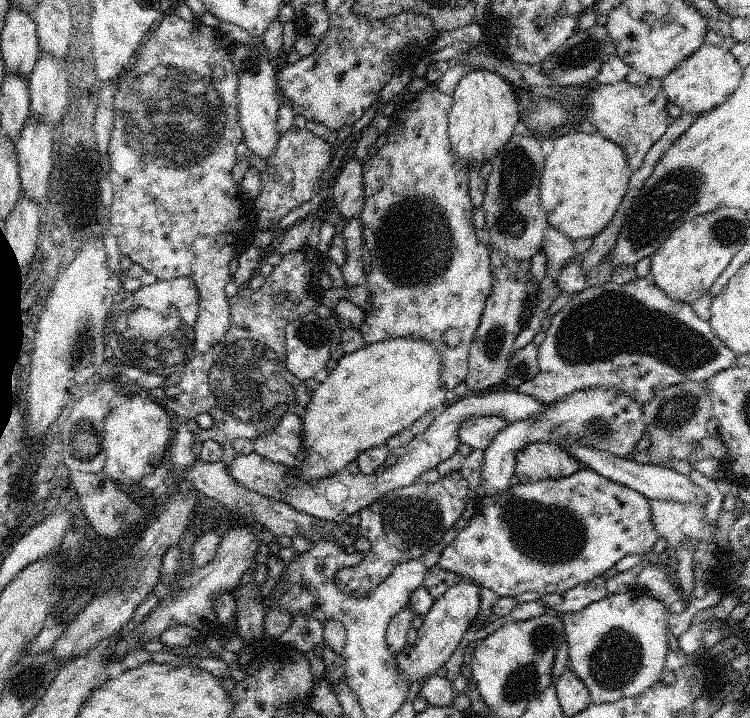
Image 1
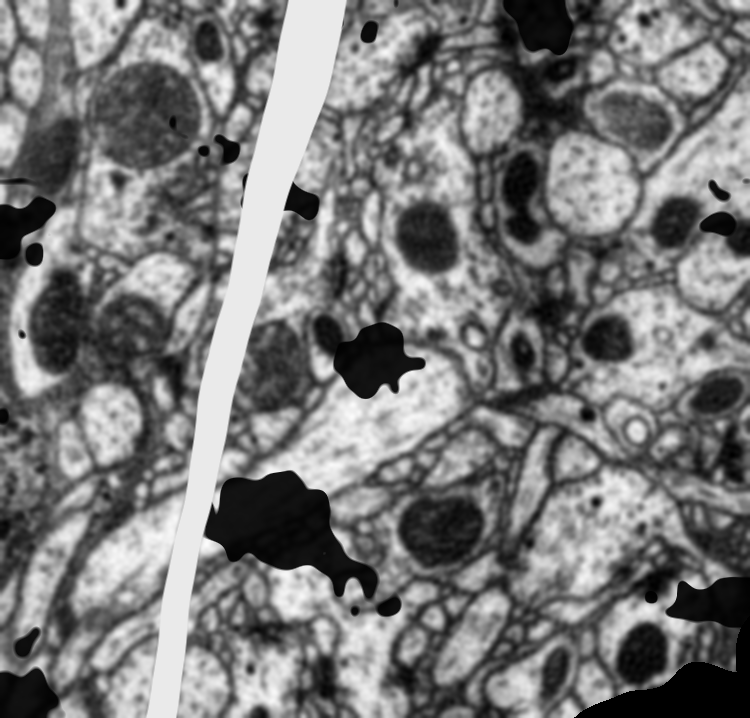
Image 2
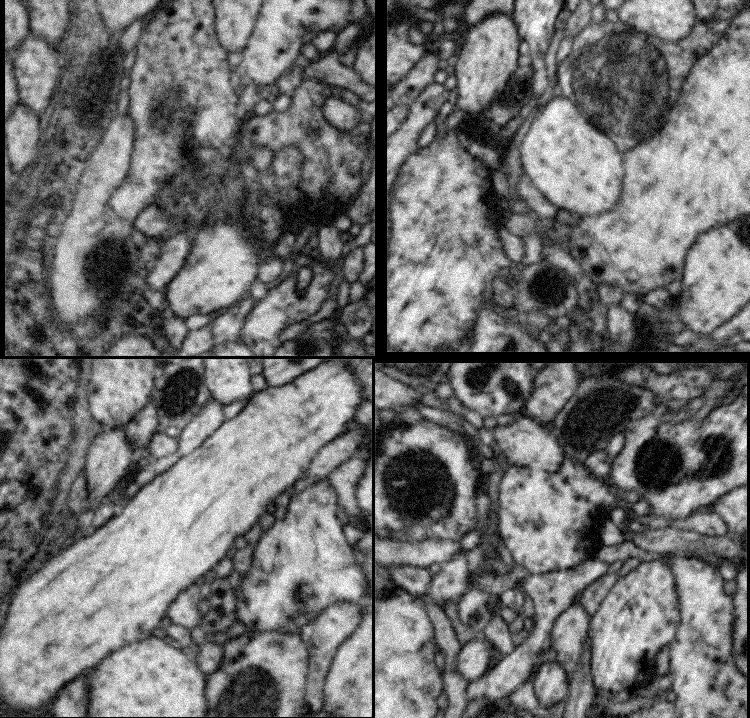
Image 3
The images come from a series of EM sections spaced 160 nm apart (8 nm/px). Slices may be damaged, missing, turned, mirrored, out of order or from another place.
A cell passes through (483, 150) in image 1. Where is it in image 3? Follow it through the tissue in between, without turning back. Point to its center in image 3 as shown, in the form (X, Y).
(490, 58)

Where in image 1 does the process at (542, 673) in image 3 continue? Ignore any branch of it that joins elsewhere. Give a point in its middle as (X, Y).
(544, 717)

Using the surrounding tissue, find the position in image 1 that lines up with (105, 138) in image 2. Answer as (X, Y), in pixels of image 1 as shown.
(133, 132)

